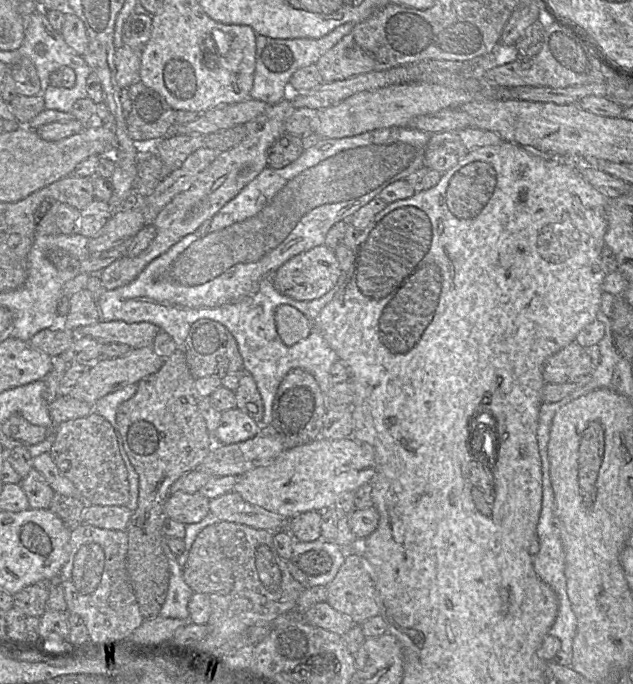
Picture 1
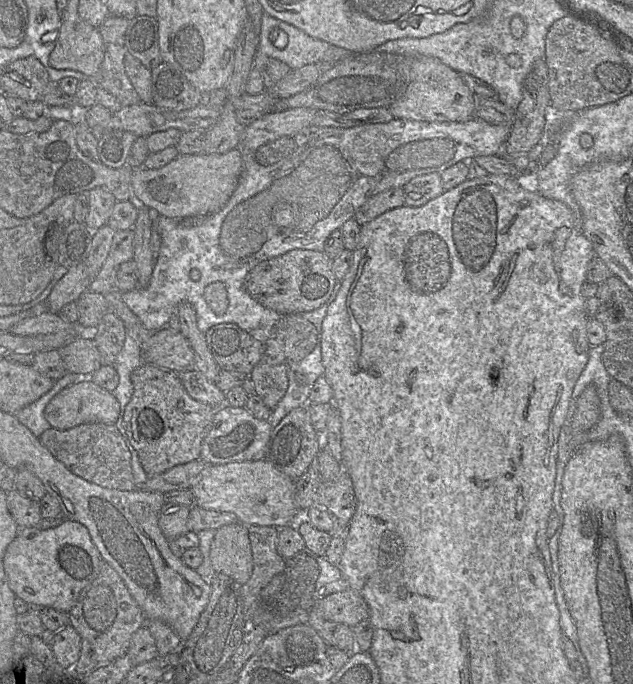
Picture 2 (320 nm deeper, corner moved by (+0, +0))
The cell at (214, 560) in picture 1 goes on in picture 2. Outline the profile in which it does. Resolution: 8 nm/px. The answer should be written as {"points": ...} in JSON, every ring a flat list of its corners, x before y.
{"points":[[237,522,217,529,209,559,215,574,226,575,241,586,246,584,253,570,248,526]]}

